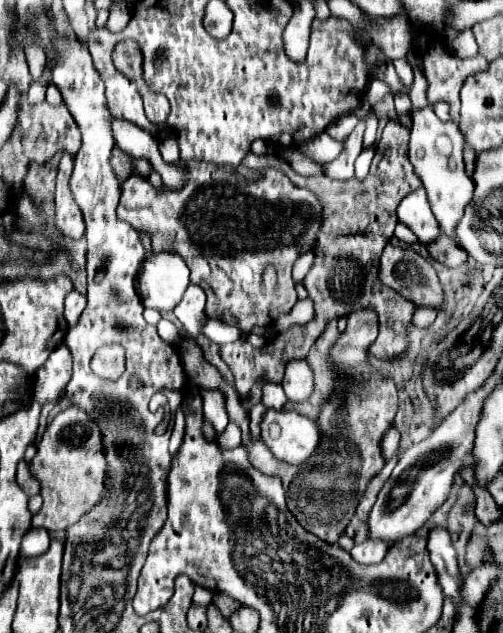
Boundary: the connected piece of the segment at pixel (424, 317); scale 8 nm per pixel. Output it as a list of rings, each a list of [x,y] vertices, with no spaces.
[[[419,308],[419,310],[415,310],[411,326],[427,328],[427,326],[431,326],[435,322],[435,318],[437,318],[437,310],[433,310],[433,308]]]

